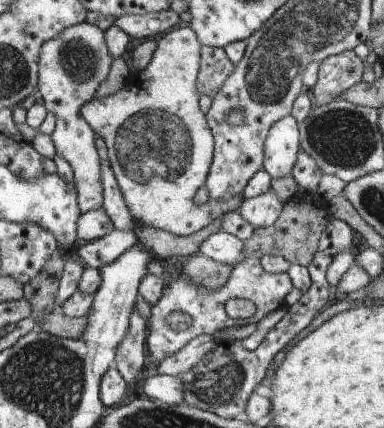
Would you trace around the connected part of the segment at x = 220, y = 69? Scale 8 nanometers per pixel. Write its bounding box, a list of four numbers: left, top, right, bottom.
[199,46,235,98]

